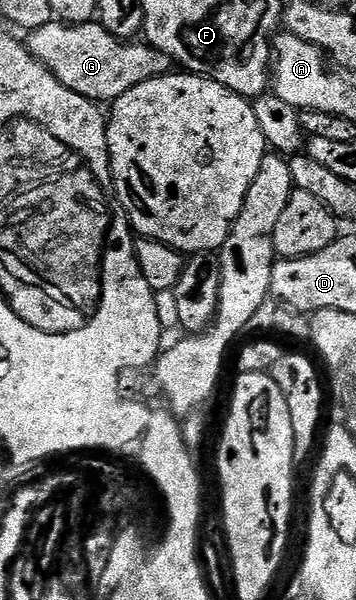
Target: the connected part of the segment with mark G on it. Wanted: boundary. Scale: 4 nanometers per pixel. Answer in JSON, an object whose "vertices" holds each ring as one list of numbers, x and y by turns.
{"vertices":[[55,22,48,26,40,26,40,30,29,33,28,47,30,53,40,61,68,90,76,90,84,98,95,102,113,102,119,100,128,90,140,86,140,82,148,82,157,76,167,75,171,71,172,61,160,50,150,47,145,42,131,42,129,40,118,40,110,33,106,27,97,22,88,24,67,24,65,22]]}

